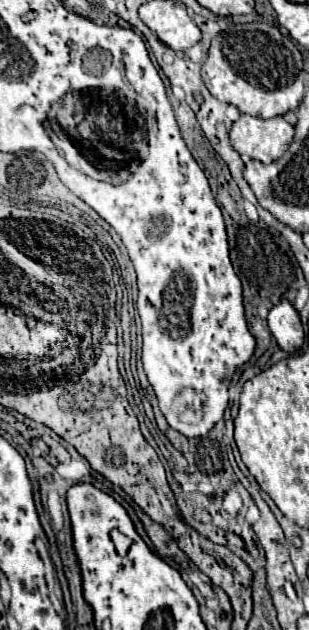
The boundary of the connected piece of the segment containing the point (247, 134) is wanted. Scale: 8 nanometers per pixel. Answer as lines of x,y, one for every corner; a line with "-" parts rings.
241,115
231,131
231,145
239,155
249,155
261,163
271,163
279,159
293,141
293,125
283,117
259,119
251,115

